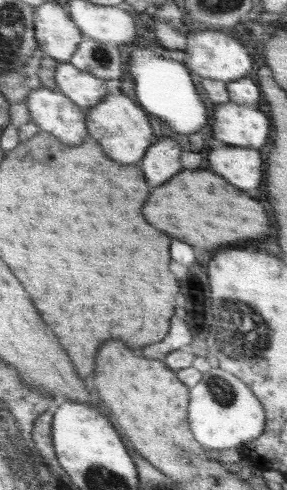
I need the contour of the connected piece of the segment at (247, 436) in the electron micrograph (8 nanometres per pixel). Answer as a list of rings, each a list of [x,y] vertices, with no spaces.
[[[220,366],[202,373],[201,379],[189,389],[189,398],[189,426],[193,431],[194,439],[204,447],[204,450],[210,450],[210,452],[232,448],[242,450],[248,442],[259,439],[264,433],[265,410],[257,399],[257,395],[242,380],[238,380],[229,372],[224,372]]]

